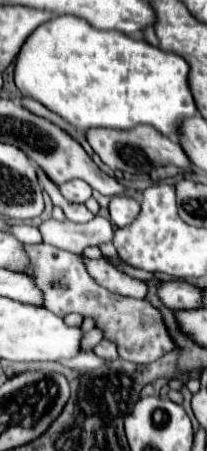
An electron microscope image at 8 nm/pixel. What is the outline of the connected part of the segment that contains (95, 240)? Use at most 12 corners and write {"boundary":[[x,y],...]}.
{"boundary":[[96,216],[86,224],[46,220],[46,244],[84,252],[114,240],[110,220]]}

